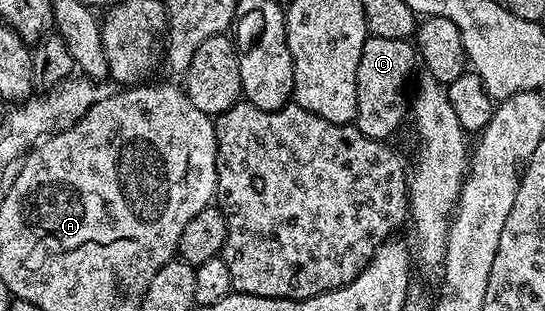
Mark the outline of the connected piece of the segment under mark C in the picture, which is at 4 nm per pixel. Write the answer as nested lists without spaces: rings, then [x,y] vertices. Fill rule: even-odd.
[[[368,35],[365,46],[361,46],[361,62],[357,62],[357,114],[353,121],[365,138],[390,141],[403,119],[408,119],[409,85],[415,64],[417,68],[417,48],[411,40]]]

